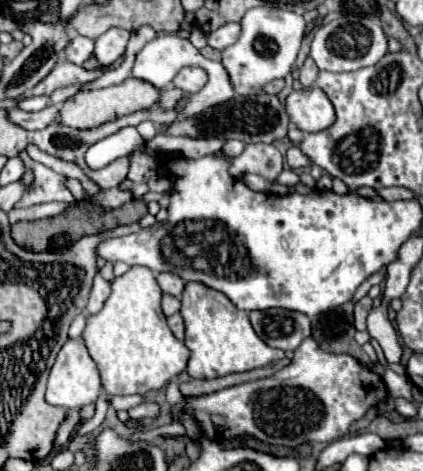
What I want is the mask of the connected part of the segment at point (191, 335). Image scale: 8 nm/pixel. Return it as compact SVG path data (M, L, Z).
M200 282L186 284L180 312L186 324L184 342L190 348L186 372L192 378L220 378L232 372L248 372L284 358L282 350L270 348L258 338L258 334L250 326L248 312L238 310L222 292L212 290Z

